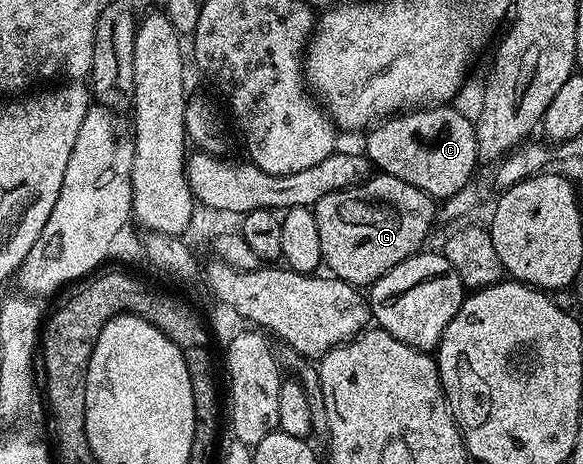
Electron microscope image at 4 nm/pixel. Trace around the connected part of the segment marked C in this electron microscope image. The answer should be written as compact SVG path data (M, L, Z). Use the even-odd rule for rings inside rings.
M449 104L413 108L400 116L389 116L378 121L364 135L366 136L364 153L380 173L395 176L419 188L434 200L444 200L455 196L464 186L474 181L473 169L476 168L477 162L479 163L479 155L477 153L477 127L474 119L460 114L457 110L452 110L453 108Z

